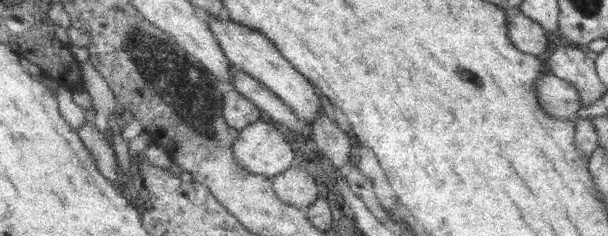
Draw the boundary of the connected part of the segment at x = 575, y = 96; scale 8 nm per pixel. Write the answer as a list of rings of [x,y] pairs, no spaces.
[[[546,71],[537,79],[534,87],[538,103],[550,117],[570,121],[576,118],[582,102],[579,91],[572,84]]]

